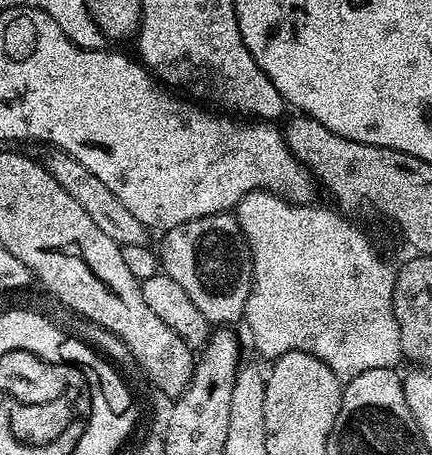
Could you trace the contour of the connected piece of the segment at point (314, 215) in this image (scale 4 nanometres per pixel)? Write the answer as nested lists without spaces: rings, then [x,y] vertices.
[[[259,190],[246,194],[246,198],[242,198],[240,203],[236,205],[234,215],[240,224],[247,251],[252,251],[252,284],[250,283],[248,288],[248,301],[244,307],[243,323],[248,323],[248,332],[252,335],[252,340],[262,355],[277,358],[288,351],[308,352],[314,358],[324,362],[343,382],[353,380],[358,374],[366,374],[366,370],[395,369],[396,363],[401,363],[402,360],[398,318],[394,318],[394,306],[392,305],[396,272],[372,249],[371,242],[348,221],[351,219],[345,218],[339,211],[333,210],[331,207],[329,207],[330,209],[316,207],[289,204],[283,196],[275,196],[272,192]]]

